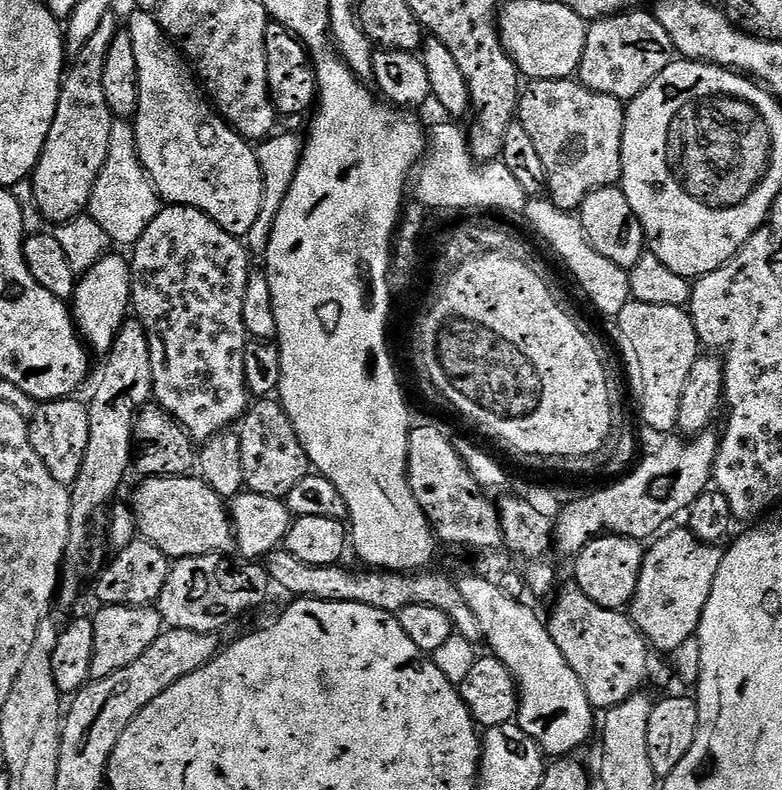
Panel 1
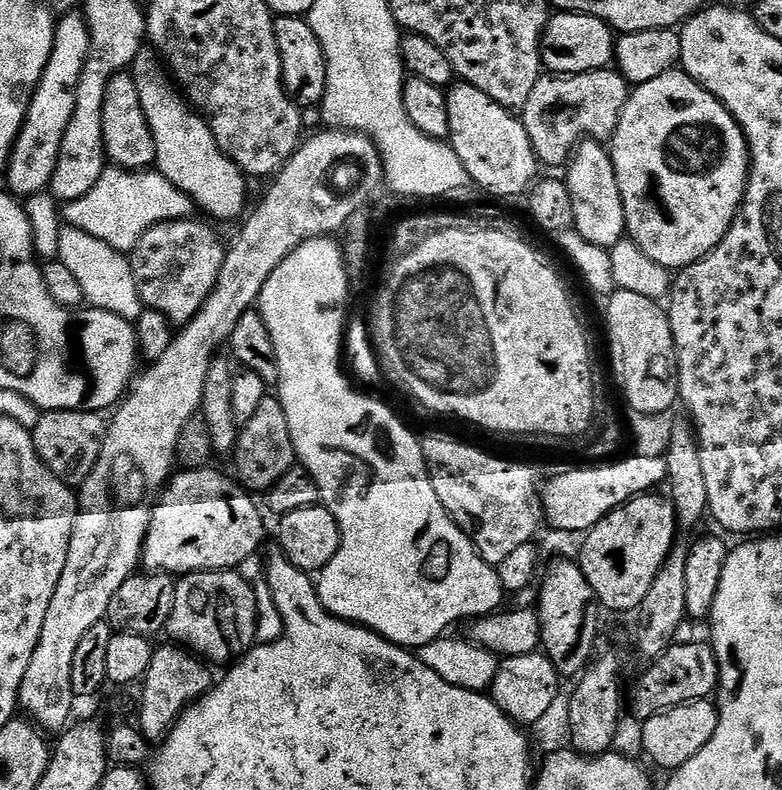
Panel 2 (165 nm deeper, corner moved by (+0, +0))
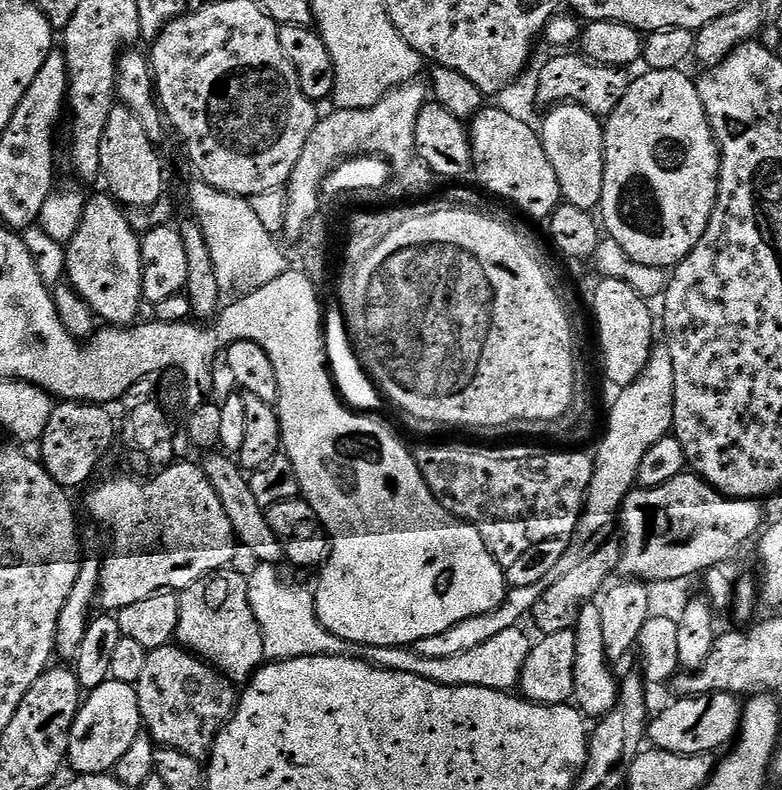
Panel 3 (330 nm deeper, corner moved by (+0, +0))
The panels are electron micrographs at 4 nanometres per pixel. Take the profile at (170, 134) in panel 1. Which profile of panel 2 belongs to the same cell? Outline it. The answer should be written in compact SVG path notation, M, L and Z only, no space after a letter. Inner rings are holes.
M151 47L141 48L130 75L138 88L142 110L145 111L146 122L153 136L155 167L166 179L174 182L178 190L186 193L199 211L201 208L209 212L216 220L239 221L249 207L249 181L244 171L220 149L203 116L193 111L189 101L178 91L177 85L162 67L161 57Z

